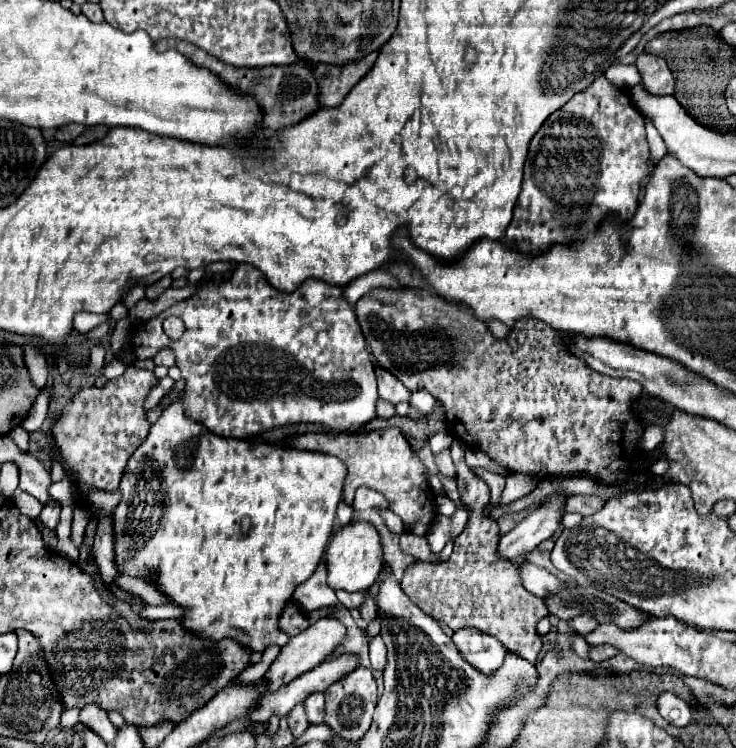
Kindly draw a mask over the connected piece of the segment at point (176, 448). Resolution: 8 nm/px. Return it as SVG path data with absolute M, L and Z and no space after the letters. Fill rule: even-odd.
M176 400L170 408L166 408L162 412L162 416L150 426L148 438L144 440L144 444L138 446L138 450L132 454L132 458L126 464L124 476L120 480L120 502L112 512L112 526L114 526L114 562L116 562L116 570L118 574L128 574L128 576L136 576L142 578L148 584L154 584L172 604L184 608L184 630L192 630L196 634L204 634L204 638L236 638L236 642L240 642L244 648L248 648L250 652L262 652L268 648L270 642L270 634L274 630L280 630L278 620L280 614L284 610L284 606L288 604L288 600L292 598L296 586L300 586L304 580L308 580L316 566L322 560L324 554L324 546L330 540L330 534L334 530L334 518L336 518L336 508L342 500L342 484L344 484L344 476L346 476L346 466L342 460L322 454L322 452L304 452L304 450L292 450L292 448L284 448L284 446L274 446L274 444L256 444L256 442L246 442L246 440L238 440L238 438L224 438L224 436L216 436L210 430L204 430L204 426L200 426L198 422L192 422L190 418L186 418L182 414L180 408L180 400ZM152 486L160 486L160 492L164 496L164 516L162 516L162 524L160 528L154 532L152 530ZM248 516L252 520L250 532L246 536L240 534L240 520Z

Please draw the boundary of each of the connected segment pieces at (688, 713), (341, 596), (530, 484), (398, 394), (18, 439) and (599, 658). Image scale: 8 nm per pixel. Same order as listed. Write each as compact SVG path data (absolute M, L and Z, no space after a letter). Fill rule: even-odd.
M674 700L672 702L672 706L664 706L664 708L660 708L660 716L666 720L666 722L670 722L672 726L678 726L678 728L682 728L682 726L688 726L690 722L692 722L692 712L694 712L694 708L690 708L684 700Z
M338 590L338 592L336 592L338 602L340 602L342 606L346 606L348 610L362 606L362 604L364 604L364 598L368 598L368 594L370 594L370 590L360 590L360 592L354 592L354 594L344 592L344 590Z
M510 474L506 478L506 488L504 488L504 498L502 498L504 504L510 504L522 496L528 496L538 484L540 480L528 474Z
M376 366L376 380L378 380L378 396L398 404L398 402L408 402L410 400L410 392L404 388L404 384L394 378L388 370Z
M16 426L16 430L10 430L8 436L20 446L20 450L28 450L28 432L22 426Z
M596 646L590 650L590 660L592 662L604 662L604 660L610 660L612 656L616 656L618 650L614 646Z

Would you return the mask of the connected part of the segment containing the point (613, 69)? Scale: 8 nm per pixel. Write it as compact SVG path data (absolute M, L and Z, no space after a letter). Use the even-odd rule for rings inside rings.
M614 64L606 70L604 74L614 86L620 86L620 88L634 88L638 84L642 84L642 76L638 72L638 68L632 64L632 66L624 66L624 64Z

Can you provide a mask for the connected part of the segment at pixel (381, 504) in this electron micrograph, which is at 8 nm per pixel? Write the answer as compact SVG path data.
M360 488L356 490L356 500L354 500L354 512L362 512L366 508L378 508L378 510L386 510L388 508L388 500L370 488Z

